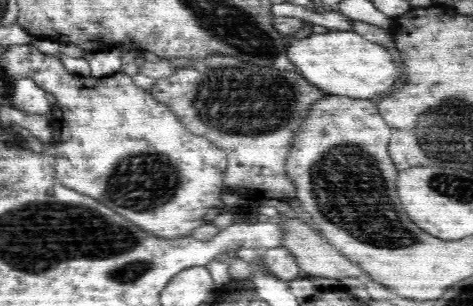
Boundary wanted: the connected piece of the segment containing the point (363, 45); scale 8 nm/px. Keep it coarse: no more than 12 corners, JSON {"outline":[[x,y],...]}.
{"outline":[[353,30],[293,39],[296,72],[329,95],[371,99],[401,79]]}

